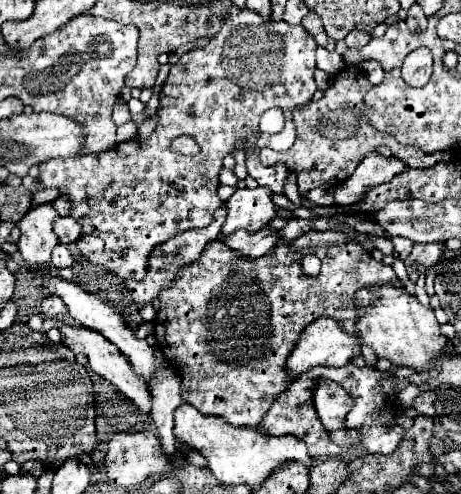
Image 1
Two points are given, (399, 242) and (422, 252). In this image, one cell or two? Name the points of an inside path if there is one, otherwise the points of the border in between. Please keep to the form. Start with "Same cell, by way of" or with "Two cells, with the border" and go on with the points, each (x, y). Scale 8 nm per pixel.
Two cells, with the border (404, 261), (411, 254), (414, 244)

